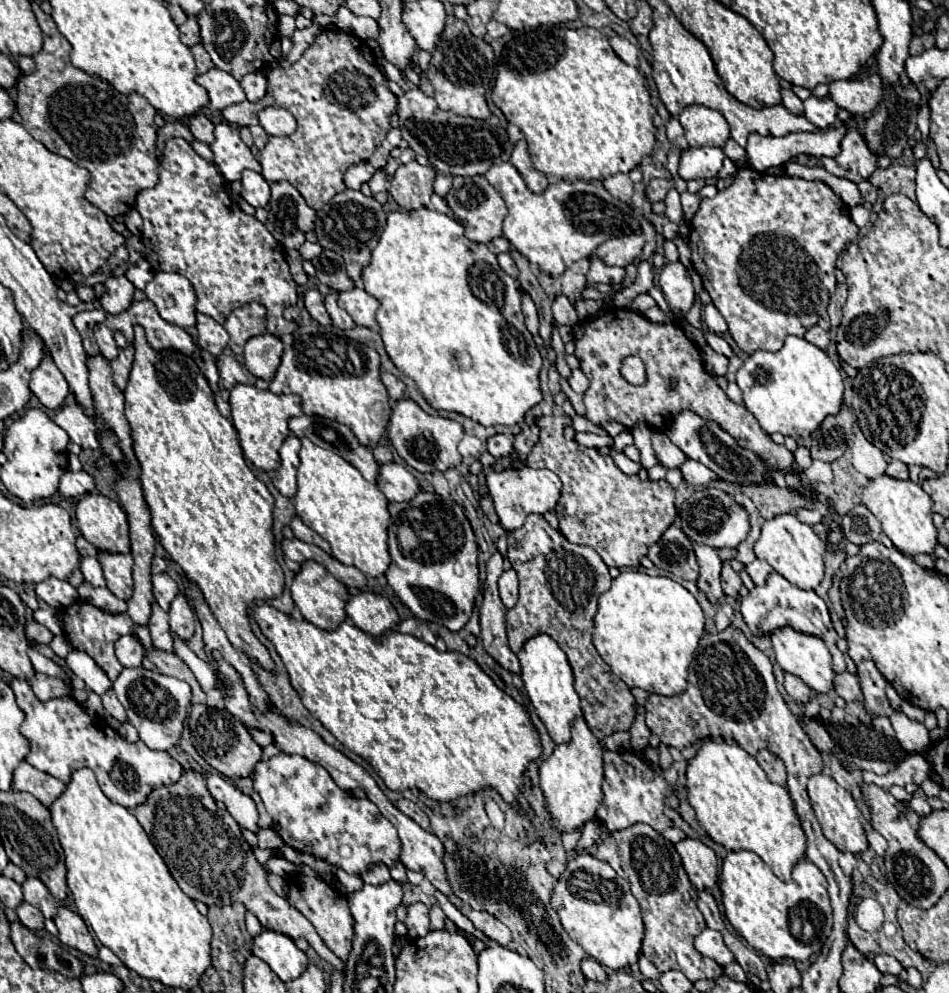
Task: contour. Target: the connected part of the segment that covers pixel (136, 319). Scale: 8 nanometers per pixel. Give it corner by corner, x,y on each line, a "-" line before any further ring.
148,299
140,303
132,303
130,309
118,315
108,315
106,325
112,331
122,331
130,345
134,341
134,325
140,325
146,331
148,345
154,351
178,351
178,353
192,357
194,361
200,361
196,341
184,329
166,323
158,315
154,303
150,303

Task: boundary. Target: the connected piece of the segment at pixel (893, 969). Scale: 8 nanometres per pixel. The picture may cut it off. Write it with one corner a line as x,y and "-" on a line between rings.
876,955
874,957
874,965
882,973
892,973
892,975
898,975
898,977
904,977
906,975
906,969
892,955

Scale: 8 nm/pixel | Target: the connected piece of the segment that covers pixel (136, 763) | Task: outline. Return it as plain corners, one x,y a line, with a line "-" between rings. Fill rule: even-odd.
14,678
10,686
16,695
18,707
26,715
20,733
30,741
30,753
26,755
26,761
32,767
60,779
62,783
70,783
74,771
88,767
96,773
102,793
112,803
118,803
126,809
146,803
154,789
172,785
180,779
182,765
166,751
152,751
142,741
128,743
112,727
108,727
104,719
90,717
72,695
42,703
32,693
27,681

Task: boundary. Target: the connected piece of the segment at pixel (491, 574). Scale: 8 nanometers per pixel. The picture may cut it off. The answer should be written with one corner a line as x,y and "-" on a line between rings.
496,551
486,565
486,585
484,585
484,601
480,607
480,629
484,639
484,649
508,671
518,673
520,663
518,657
510,651
504,629
504,613
500,595
498,595
498,579
502,575
502,553

